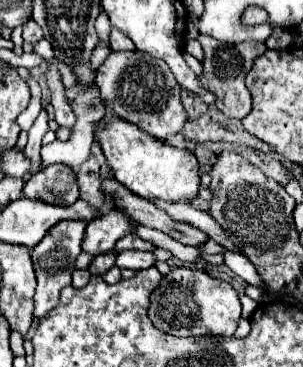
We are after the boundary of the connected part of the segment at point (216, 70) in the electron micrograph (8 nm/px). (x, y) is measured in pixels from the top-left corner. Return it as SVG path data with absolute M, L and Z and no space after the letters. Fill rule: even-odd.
M198 35L198 41L204 49L204 75L200 77L202 85L210 91L216 93L216 107L226 115L226 117L236 117L236 119L244 119L250 113L250 93L244 85L244 77L246 73L252 69L254 59L260 57L268 47L264 43L256 43L256 41L244 41L240 45L228 45L222 41L216 41L208 35Z

